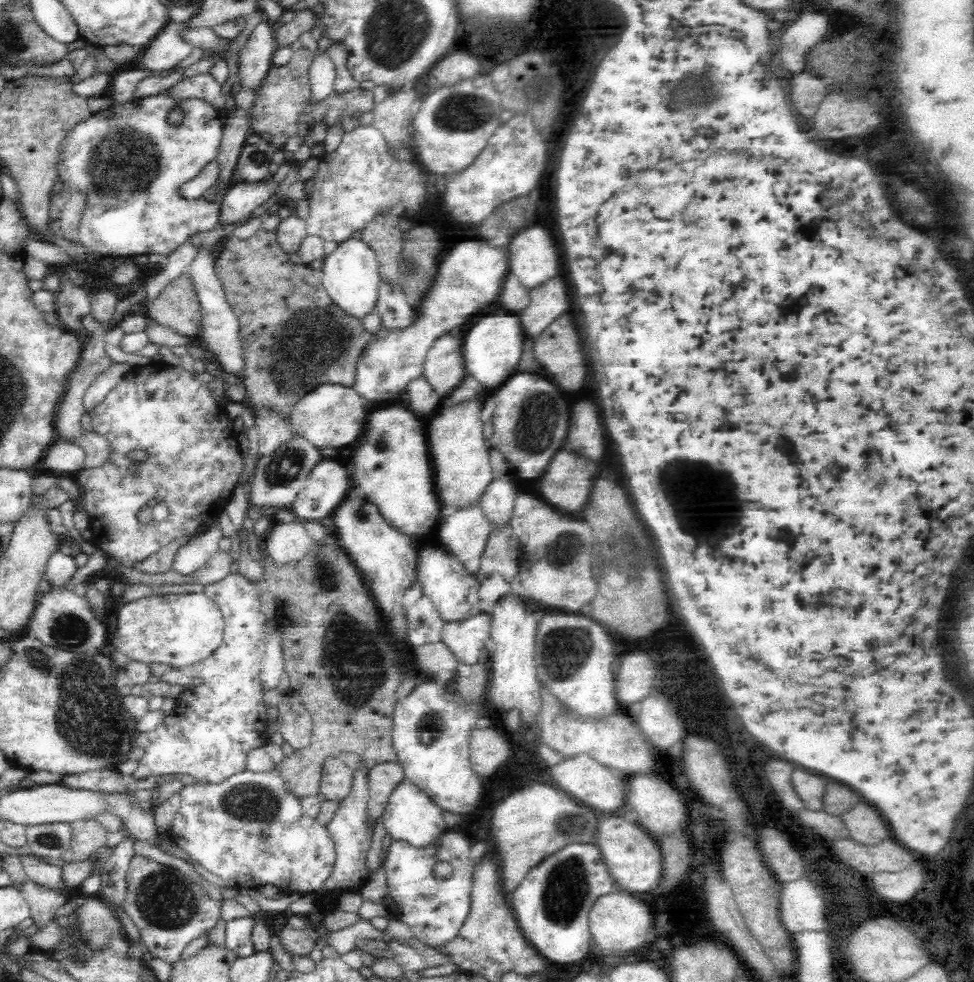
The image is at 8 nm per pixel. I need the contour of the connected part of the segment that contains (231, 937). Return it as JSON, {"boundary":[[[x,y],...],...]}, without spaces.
{"boundary":[[[234,918],[228,920],[225,926],[225,945],[236,957],[252,956],[257,950],[252,942],[253,926],[255,918]]]}

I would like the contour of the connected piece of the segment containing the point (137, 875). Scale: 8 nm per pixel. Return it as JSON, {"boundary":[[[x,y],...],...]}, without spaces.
{"boundary":[[[135,854],[125,881],[127,893],[124,908],[140,930],[144,948],[166,964],[178,962],[188,943],[204,936],[220,920],[221,906],[210,899],[202,885],[193,882],[174,867]]]}

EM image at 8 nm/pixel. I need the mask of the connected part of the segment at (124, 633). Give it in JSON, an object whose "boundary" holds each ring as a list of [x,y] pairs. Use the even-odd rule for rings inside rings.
{"boundary":[[[204,593],[162,594],[125,603],[116,613],[116,630],[110,644],[132,660],[145,664],[160,663],[176,669],[189,669],[196,662],[208,658],[220,646],[223,639],[225,620],[214,600]]]}

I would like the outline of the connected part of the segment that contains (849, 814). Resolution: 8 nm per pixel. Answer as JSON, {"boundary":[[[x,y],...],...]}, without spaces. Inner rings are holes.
{"boundary":[[[858,802],[854,808],[840,814],[840,820],[848,829],[849,837],[860,844],[878,844],[880,840],[888,838],[886,824],[876,814],[876,810],[864,802]]]}

